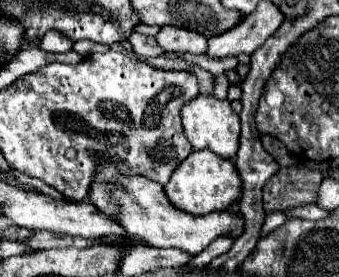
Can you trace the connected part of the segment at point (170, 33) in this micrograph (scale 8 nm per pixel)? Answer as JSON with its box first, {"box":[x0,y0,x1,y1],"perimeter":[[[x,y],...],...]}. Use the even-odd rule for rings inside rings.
{"box":[158,26,208,54],"perimeter":[[[164,26],[158,32],[158,44],[166,52],[190,52],[190,54],[204,54],[208,46],[208,38],[186,28],[178,26]]]}

